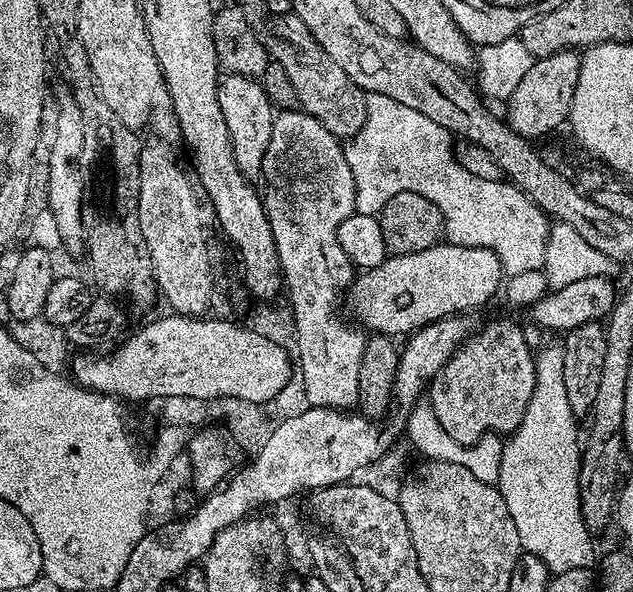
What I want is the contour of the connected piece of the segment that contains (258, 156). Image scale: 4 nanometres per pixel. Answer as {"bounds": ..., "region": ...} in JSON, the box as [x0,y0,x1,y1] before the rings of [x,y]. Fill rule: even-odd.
{"bounds":[218,74,274,178],"region":[[[228,74],[219,81],[219,85],[218,106],[222,106],[222,118],[226,120],[226,130],[232,143],[234,162],[241,175],[247,178],[259,177],[266,146],[270,146],[274,119],[272,103],[266,98],[264,87],[259,79]]]}

